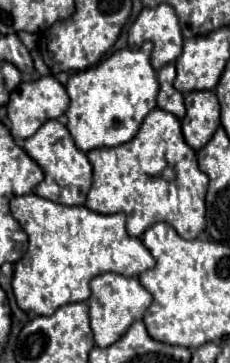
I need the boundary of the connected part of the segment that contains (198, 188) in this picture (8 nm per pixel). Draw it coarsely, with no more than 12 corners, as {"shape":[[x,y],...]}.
{"shape":[[152,109],[136,137],[86,153],[86,207],[204,229],[208,177],[180,121]]}

